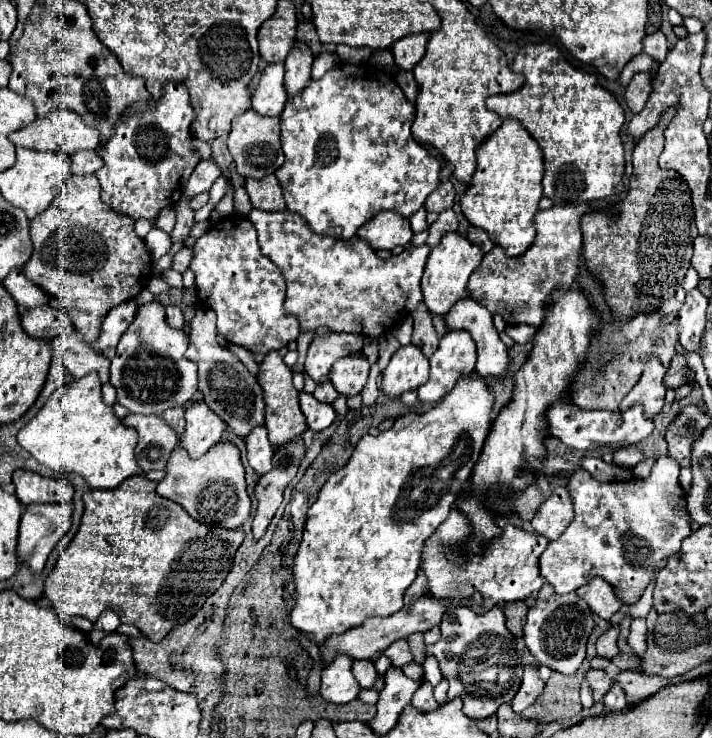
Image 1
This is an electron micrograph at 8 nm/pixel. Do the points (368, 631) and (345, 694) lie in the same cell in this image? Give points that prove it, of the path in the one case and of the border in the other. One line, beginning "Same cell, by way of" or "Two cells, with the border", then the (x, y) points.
Two cells, with the border (324, 666), (329, 665), (338, 653), (345, 653), (346, 655), (353, 657), (355, 660)

